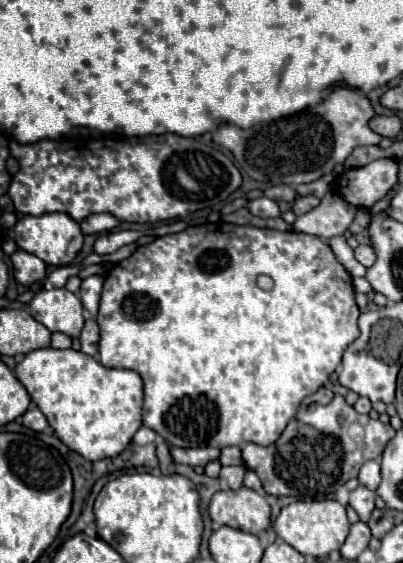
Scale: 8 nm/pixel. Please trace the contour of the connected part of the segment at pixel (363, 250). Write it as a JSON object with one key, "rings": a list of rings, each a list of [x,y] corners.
{"rings":[[[358,245],[358,247],[354,249],[354,255],[356,255],[356,259],[358,259],[364,267],[370,267],[370,265],[374,263],[374,259],[376,259],[374,249],[372,249],[370,245]]]}

